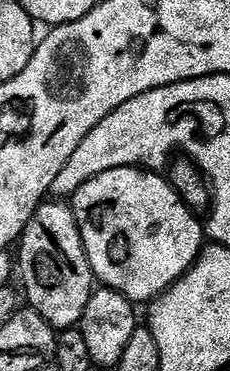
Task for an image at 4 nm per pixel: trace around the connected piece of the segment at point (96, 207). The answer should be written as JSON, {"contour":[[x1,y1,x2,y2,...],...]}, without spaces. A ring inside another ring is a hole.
{"contour":[[133,165,104,171,74,192,72,208,95,278,105,288,114,289,135,303,153,302,194,266,204,248,204,225,201,220,198,222,199,214,187,207,169,180,158,171,143,171]]}

